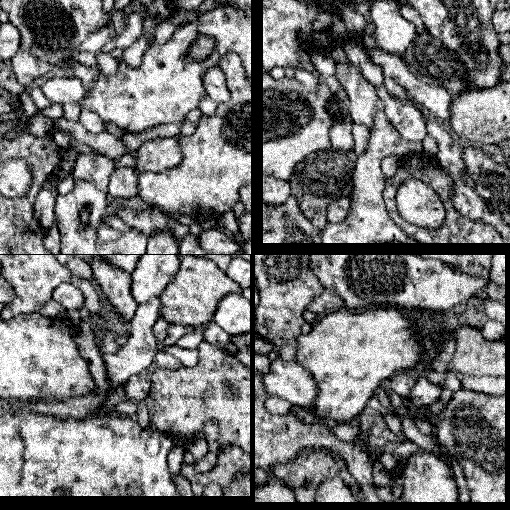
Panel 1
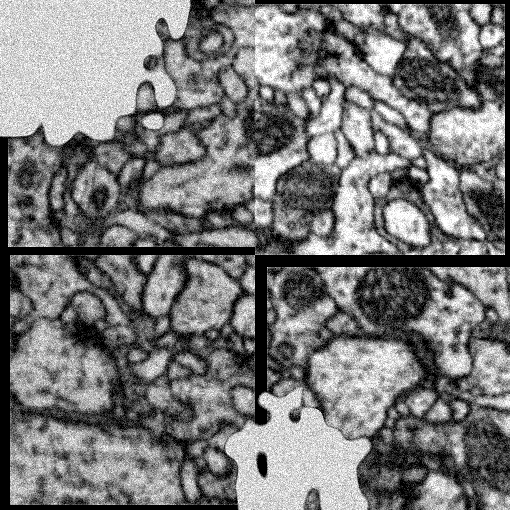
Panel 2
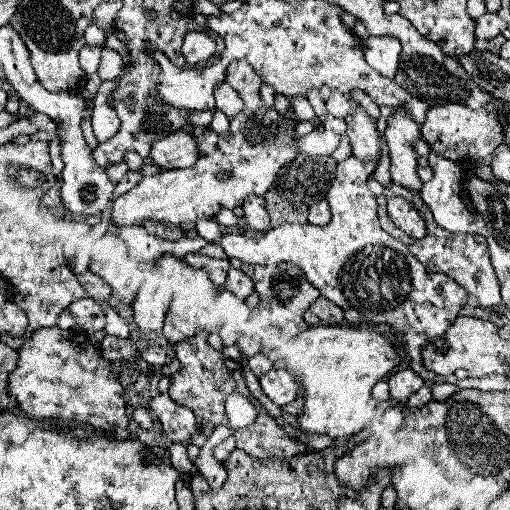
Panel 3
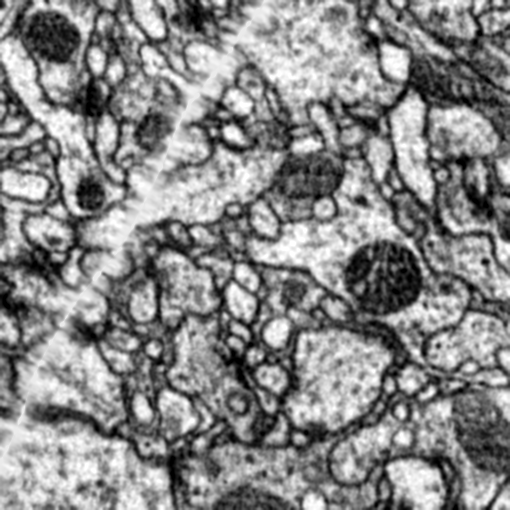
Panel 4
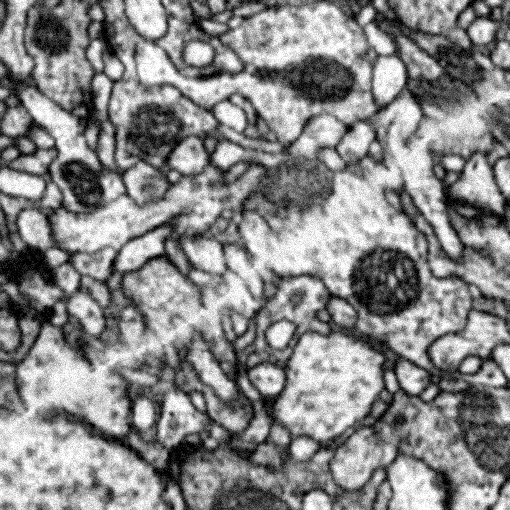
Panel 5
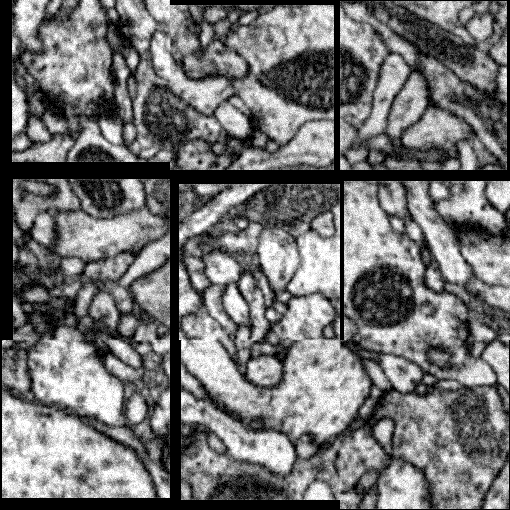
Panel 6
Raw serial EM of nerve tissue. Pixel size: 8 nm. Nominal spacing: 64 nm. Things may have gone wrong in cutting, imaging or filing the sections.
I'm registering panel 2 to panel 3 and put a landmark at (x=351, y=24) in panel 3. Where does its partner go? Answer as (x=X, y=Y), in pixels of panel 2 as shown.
(x=351, y=30)

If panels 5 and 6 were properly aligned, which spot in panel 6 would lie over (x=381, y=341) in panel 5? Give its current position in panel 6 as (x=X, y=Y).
(x=373, y=343)

